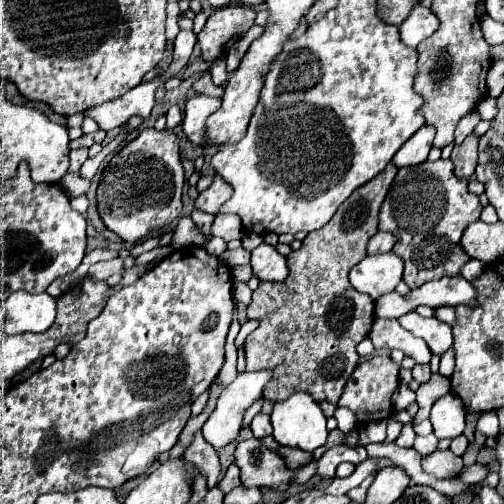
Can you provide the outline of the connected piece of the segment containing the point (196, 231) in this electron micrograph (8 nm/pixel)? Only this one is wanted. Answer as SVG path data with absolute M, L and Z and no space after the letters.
M181 217L177 227L175 227L175 235L173 235L173 247L175 249L183 249L183 247L201 247L205 243L205 235L203 231L191 221L191 217Z

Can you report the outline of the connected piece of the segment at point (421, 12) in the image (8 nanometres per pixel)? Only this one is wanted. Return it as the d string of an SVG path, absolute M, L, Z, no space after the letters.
M415 5L413 13L399 25L401 41L409 47L417 47L425 37L429 37L439 27L437 17L431 13L429 7Z

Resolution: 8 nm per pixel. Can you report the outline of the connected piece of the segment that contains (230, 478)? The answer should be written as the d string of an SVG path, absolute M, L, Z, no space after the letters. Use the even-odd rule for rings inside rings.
M233 463L233 465L229 465L225 477L219 481L219 489L221 489L223 493L229 493L231 489L235 489L235 487L239 487L239 485L241 485L241 481L239 481L239 467Z

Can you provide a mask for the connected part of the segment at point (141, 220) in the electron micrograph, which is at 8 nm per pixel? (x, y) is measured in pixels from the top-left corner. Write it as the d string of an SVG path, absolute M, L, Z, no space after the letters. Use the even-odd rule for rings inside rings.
M153 127L143 129L139 137L127 143L103 169L97 189L97 209L113 233L127 243L137 243L149 231L167 227L181 213L181 191L185 175L179 159L179 137Z

